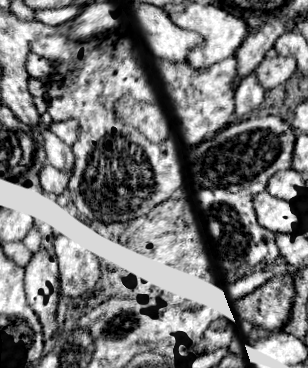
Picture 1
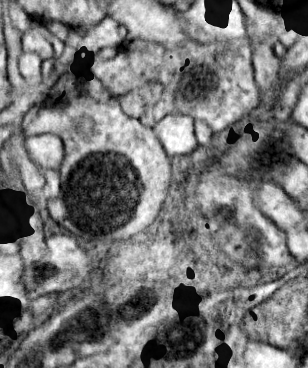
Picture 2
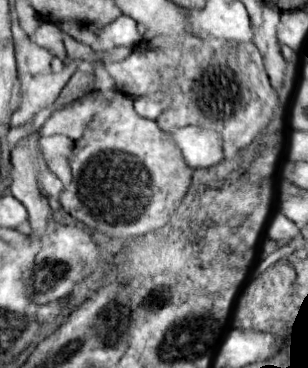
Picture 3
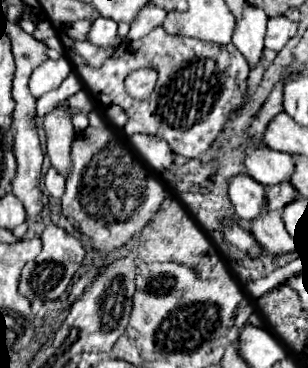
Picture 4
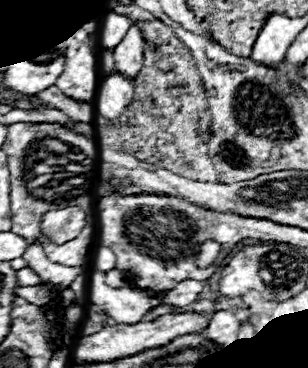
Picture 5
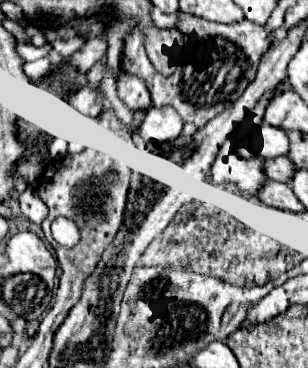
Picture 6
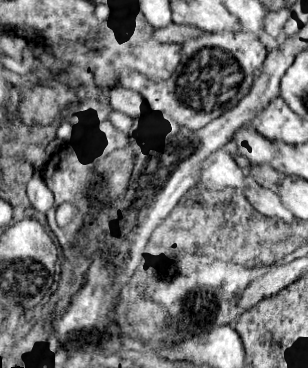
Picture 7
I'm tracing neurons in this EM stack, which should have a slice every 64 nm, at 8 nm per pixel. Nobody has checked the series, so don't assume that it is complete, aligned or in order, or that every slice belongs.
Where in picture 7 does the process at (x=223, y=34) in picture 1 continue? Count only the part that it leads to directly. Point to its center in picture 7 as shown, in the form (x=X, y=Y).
(x=207, y=11)

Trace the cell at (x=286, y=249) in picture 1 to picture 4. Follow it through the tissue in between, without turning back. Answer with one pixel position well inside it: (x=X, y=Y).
(x=270, y=229)

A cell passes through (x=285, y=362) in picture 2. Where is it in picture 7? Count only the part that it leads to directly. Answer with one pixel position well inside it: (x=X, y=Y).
(x=222, y=349)

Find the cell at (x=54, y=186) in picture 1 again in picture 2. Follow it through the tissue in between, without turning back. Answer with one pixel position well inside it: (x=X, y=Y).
(x=53, y=188)

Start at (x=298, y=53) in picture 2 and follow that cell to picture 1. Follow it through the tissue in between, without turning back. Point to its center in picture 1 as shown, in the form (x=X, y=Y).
(x=273, y=72)

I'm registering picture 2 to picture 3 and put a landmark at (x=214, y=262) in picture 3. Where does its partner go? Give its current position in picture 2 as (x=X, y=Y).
(x=206, y=258)

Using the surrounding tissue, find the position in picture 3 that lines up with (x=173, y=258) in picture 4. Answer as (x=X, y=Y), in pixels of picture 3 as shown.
(x=172, y=268)

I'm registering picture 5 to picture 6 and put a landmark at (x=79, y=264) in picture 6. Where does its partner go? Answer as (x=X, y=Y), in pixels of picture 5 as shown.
(x=231, y=231)

